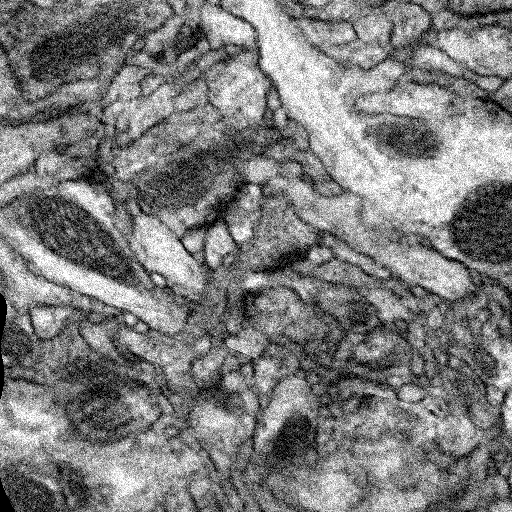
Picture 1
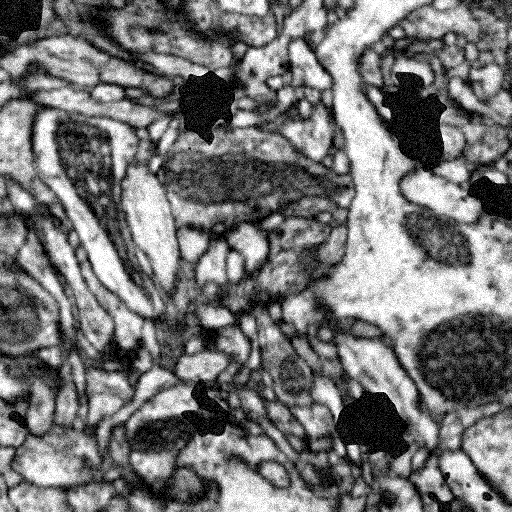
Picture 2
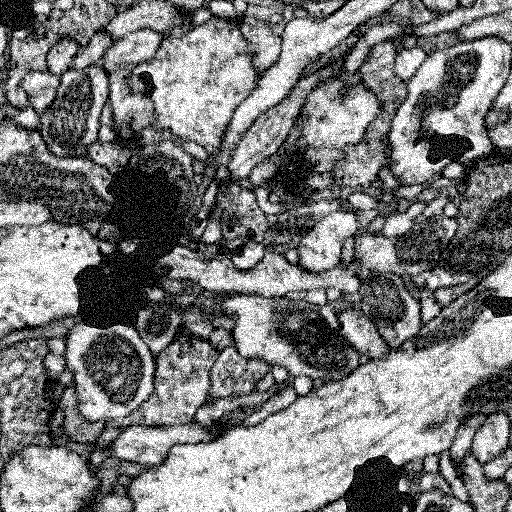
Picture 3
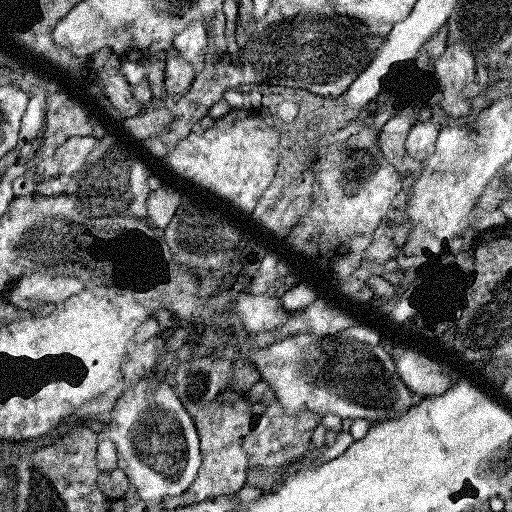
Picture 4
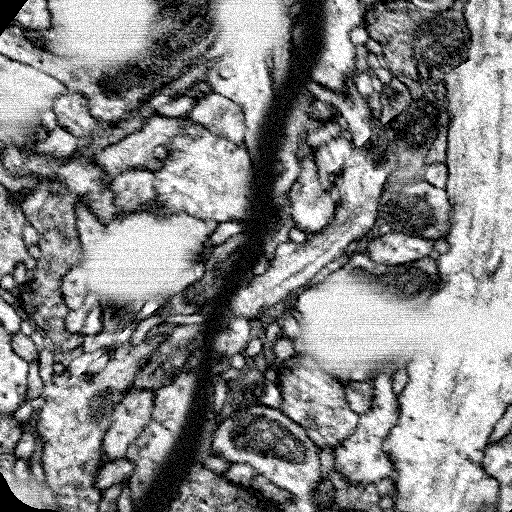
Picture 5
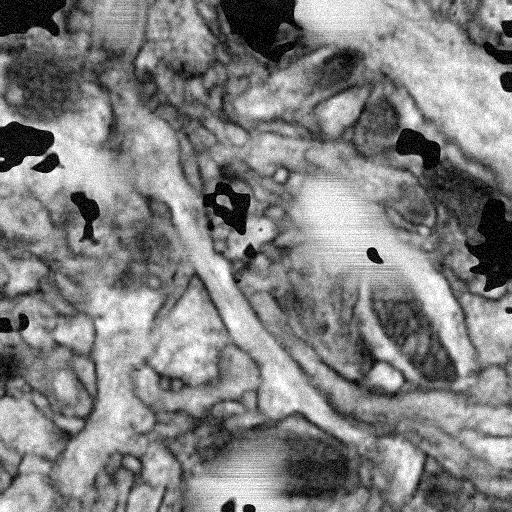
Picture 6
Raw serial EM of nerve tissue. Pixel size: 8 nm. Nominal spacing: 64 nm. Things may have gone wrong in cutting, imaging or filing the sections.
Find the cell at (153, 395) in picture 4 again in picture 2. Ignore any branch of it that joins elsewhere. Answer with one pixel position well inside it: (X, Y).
(400, 504)

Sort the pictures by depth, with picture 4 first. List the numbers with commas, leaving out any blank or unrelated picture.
4, 3, 5, 6, 1, 2

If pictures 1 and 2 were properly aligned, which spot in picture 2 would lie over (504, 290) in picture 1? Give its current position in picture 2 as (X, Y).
(435, 426)

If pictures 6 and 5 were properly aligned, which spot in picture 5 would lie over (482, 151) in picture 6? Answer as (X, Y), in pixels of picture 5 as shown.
(464, 127)

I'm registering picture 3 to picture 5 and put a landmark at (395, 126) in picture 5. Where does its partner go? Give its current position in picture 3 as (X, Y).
(449, 248)

